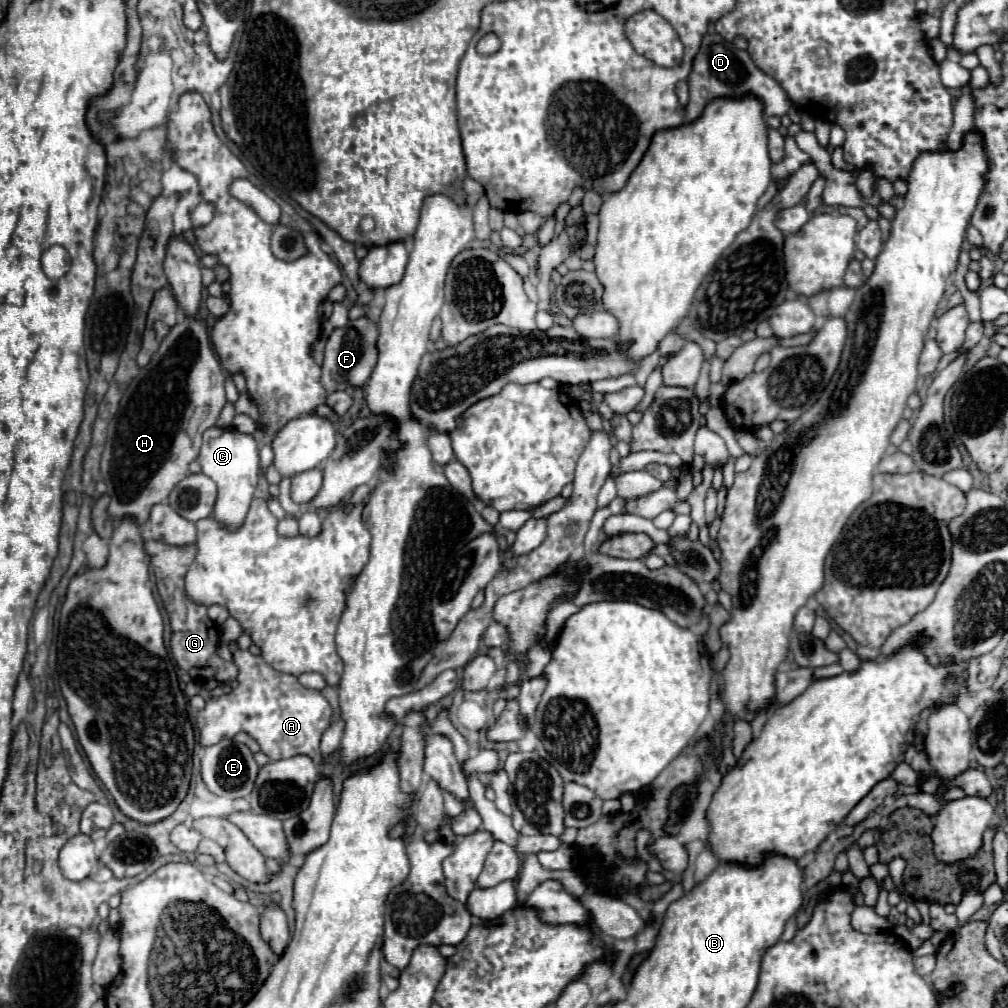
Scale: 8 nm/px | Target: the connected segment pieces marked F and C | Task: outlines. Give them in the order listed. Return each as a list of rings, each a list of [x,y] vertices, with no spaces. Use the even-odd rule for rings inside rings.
[[[358,318],[354,322],[348,322],[342,328],[332,330],[326,342],[324,352],[324,364],[322,364],[322,384],[326,390],[344,390],[346,386],[362,386],[368,378],[372,368],[376,366],[378,352],[376,352],[376,340],[378,340],[378,326],[364,318]]]
[[[210,428],[204,432],[204,444],[198,456],[198,464],[202,466],[202,472],[218,484],[218,498],[216,498],[216,508],[212,512],[212,518],[224,528],[234,532],[246,520],[258,482],[260,460],[258,460],[258,446],[254,438],[248,434],[240,434],[234,428],[226,428],[226,430]]]

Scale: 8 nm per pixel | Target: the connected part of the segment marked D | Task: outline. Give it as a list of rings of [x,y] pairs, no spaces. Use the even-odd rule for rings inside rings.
[[[706,34],[700,52],[694,60],[694,70],[690,74],[690,102],[686,106],[686,122],[694,122],[702,116],[704,108],[718,98],[744,98],[756,96],[764,106],[764,116],[784,116],[790,108],[786,92],[780,88],[772,76],[756,68],[752,56],[746,50],[738,50],[732,42],[726,42],[718,34]]]

